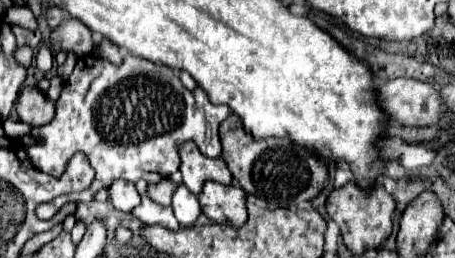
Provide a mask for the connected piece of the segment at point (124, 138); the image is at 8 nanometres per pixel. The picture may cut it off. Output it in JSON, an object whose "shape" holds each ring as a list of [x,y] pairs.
{"shape":[[[94,55],[80,57],[76,61],[72,75],[64,83],[60,99],[56,101],[56,117],[48,125],[32,129],[34,145],[28,147],[28,155],[34,161],[34,165],[38,165],[38,169],[42,169],[44,173],[50,173],[54,177],[60,177],[68,165],[68,159],[76,151],[84,151],[90,159],[90,165],[96,171],[96,179],[94,179],[92,187],[86,191],[60,195],[50,203],[42,203],[36,209],[36,215],[40,219],[48,221],[68,201],[92,201],[94,195],[100,189],[106,189],[108,185],[112,185],[114,179],[126,179],[132,183],[144,179],[148,185],[160,183],[162,179],[166,179],[174,171],[178,171],[178,167],[180,167],[178,147],[180,147],[180,143],[186,143],[186,141],[194,141],[206,157],[212,157],[212,159],[220,157],[222,147],[220,147],[220,139],[218,139],[218,127],[228,117],[228,111],[230,109],[226,105],[212,105],[200,87],[196,87],[194,91],[188,91],[182,85],[178,73],[166,65],[150,63],[150,61],[138,59],[134,55],[128,55],[122,65],[114,65],[114,63],[94,57]]]}

